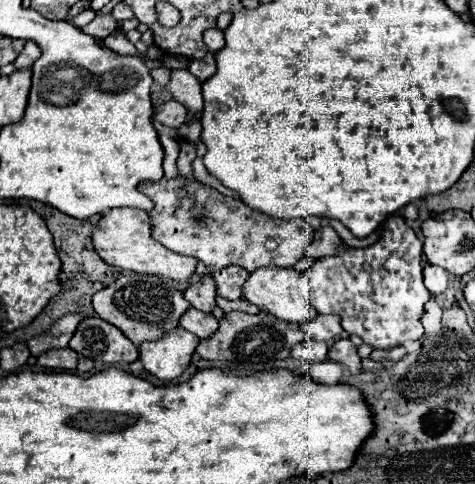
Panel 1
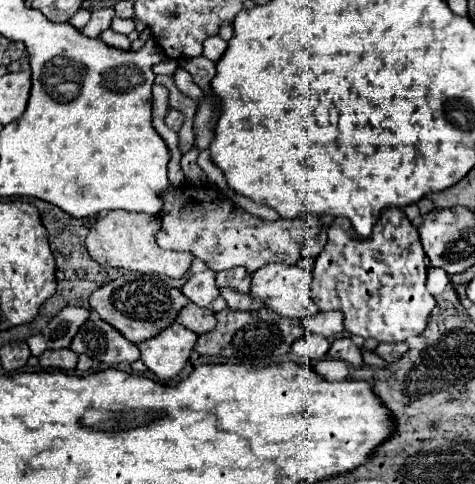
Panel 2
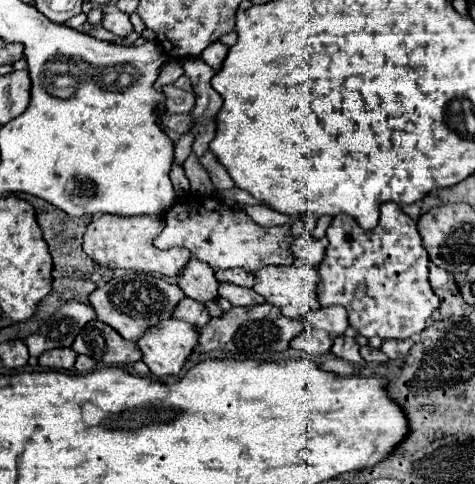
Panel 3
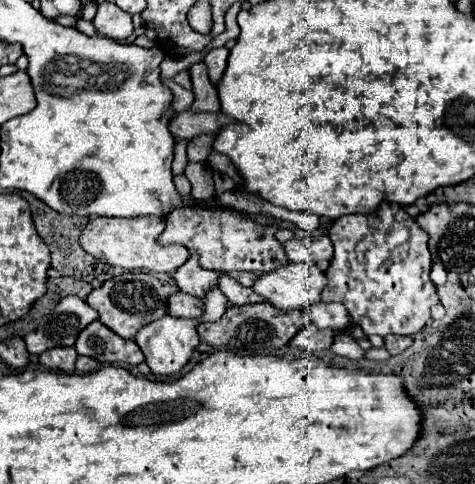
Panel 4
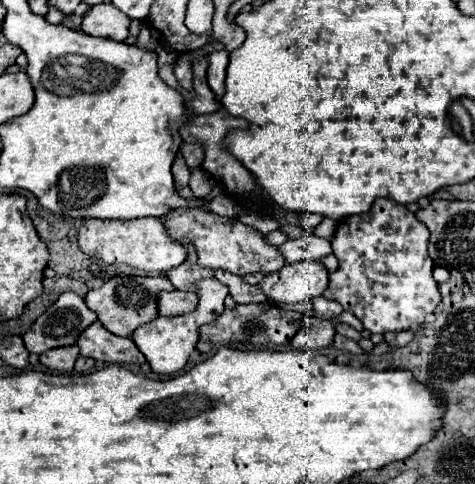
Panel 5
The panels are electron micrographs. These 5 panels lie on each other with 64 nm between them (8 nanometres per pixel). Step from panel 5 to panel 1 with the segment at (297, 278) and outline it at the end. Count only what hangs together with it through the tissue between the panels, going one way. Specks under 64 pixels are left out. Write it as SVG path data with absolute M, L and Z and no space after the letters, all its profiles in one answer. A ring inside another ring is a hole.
M260 268L248 276L242 288L242 298L256 304L260 310L276 316L278 320L304 324L316 316L316 308L306 296L302 296L302 292L298 290L298 282L300 282L300 272L292 268Z

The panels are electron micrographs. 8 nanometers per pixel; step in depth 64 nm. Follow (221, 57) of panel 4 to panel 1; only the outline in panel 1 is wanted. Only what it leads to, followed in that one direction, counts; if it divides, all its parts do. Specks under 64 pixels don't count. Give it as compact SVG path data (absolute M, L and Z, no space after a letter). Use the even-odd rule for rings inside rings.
M210 28L210 30L206 30L204 32L204 42L206 42L206 46L212 50L212 52L216 52L216 50L220 50L222 46L224 46L224 34L222 34L222 30L220 28Z

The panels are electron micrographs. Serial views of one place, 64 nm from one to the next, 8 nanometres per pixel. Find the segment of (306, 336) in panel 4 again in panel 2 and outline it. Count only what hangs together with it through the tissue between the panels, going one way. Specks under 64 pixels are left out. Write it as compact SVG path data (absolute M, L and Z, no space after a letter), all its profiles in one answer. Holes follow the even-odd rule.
M308 332L304 338L292 344L292 354L308 360L320 360L326 356L328 348L330 348L330 342L324 340L324 336L312 336L312 332Z

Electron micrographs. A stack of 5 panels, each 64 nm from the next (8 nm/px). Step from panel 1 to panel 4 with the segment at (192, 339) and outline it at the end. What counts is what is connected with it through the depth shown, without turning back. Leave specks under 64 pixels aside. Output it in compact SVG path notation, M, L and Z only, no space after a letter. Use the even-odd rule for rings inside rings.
M166 318L164 320L156 320L148 326L144 326L134 342L140 346L140 350L144 352L144 362L150 366L152 374L162 376L162 374L176 374L184 368L184 364L190 360L194 348L198 346L198 334L196 334L196 326L202 320L184 320L184 318Z

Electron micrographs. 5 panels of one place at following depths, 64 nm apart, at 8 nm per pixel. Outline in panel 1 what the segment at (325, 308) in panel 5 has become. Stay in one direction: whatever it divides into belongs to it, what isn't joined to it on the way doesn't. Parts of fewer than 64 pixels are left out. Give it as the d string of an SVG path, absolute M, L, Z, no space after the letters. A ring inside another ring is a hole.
M316 316L316 318L308 320L306 324L302 324L302 330L314 340L332 344L338 338L338 334L342 332L340 316Z

